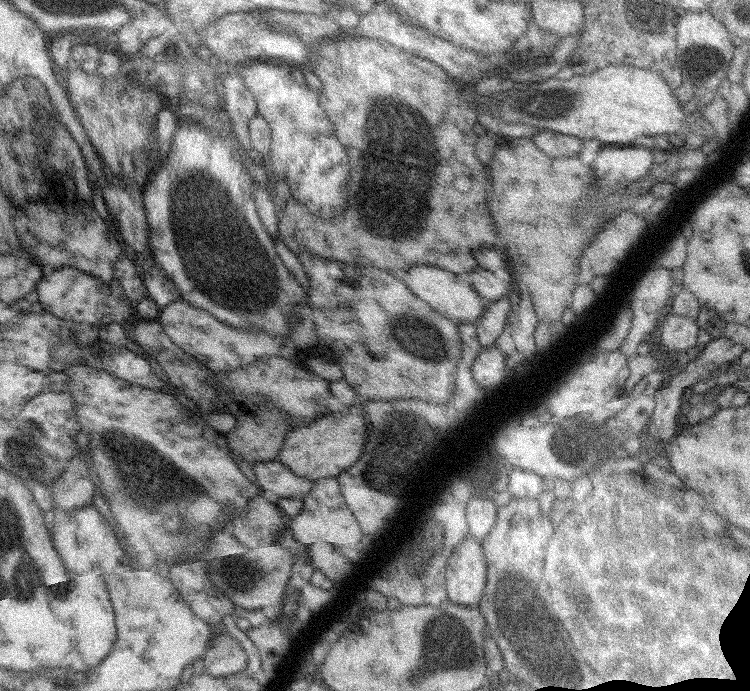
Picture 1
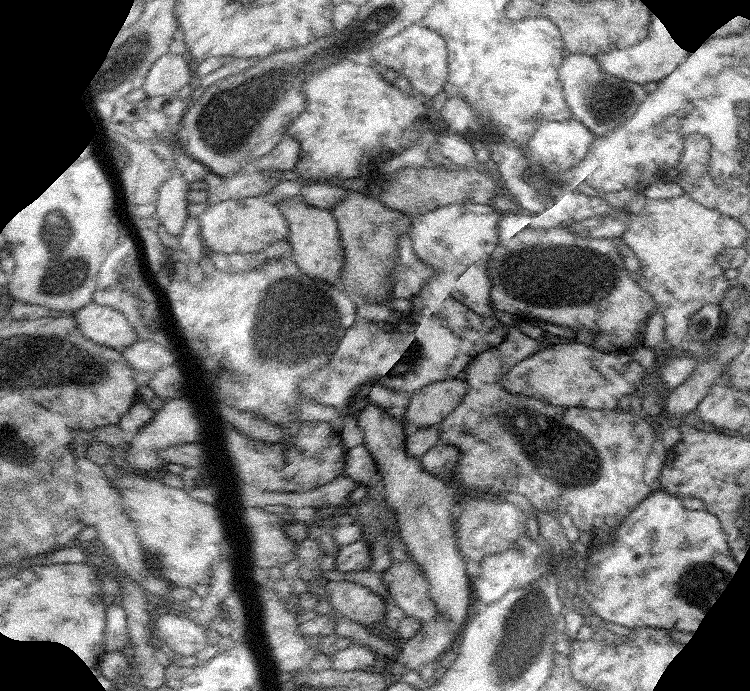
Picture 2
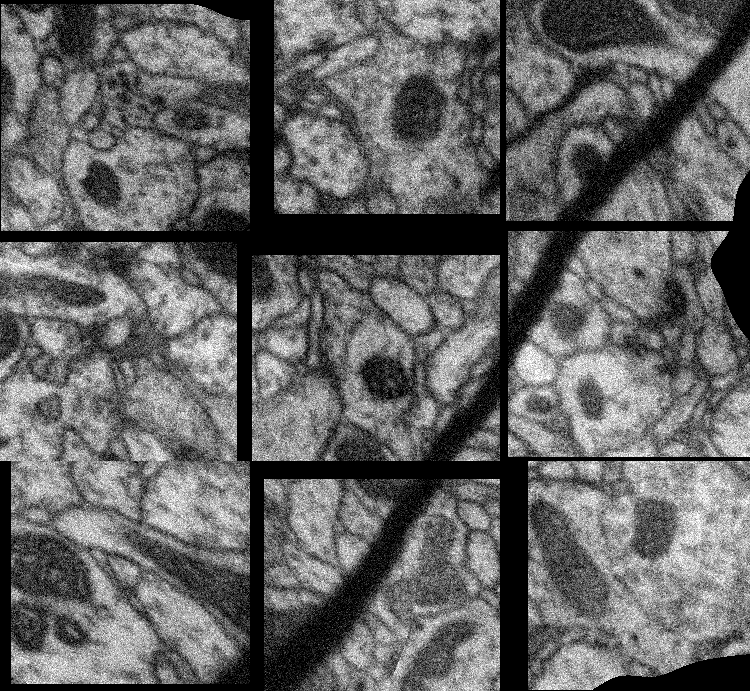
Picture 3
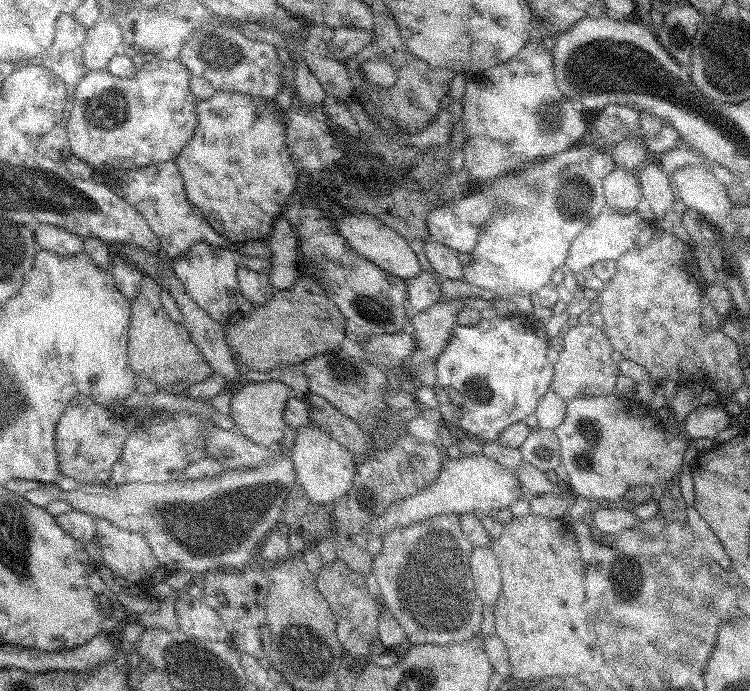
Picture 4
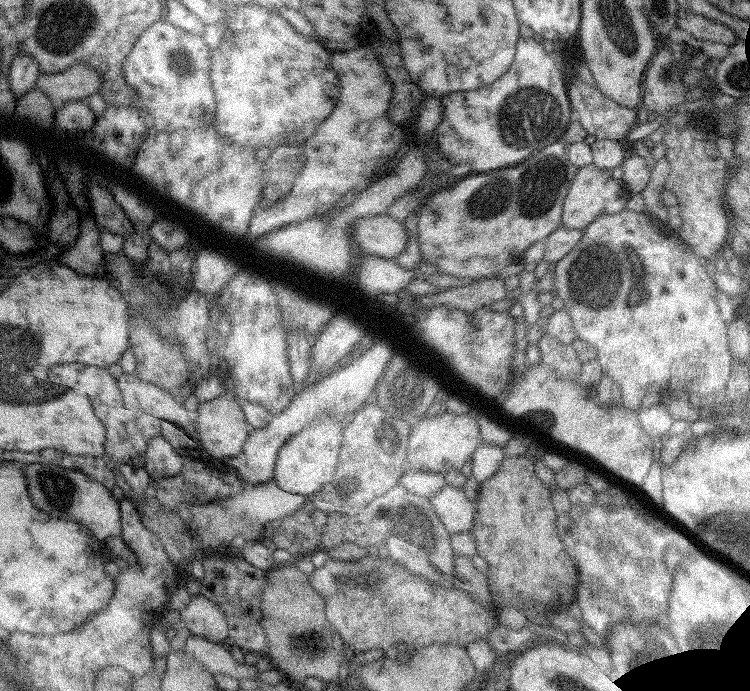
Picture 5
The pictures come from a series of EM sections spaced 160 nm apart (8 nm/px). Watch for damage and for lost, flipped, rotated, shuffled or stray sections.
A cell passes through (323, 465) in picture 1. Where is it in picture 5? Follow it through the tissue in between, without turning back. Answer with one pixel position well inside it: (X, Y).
(222, 427)

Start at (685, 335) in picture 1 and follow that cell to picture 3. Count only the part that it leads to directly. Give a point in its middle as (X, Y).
(716, 351)

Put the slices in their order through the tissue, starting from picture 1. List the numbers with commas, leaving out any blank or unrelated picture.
1, 2, 3, 4, 5

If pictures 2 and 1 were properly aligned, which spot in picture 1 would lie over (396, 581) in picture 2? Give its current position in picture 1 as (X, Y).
(612, 227)

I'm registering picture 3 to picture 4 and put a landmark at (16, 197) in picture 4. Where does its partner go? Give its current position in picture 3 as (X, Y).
(7, 297)

